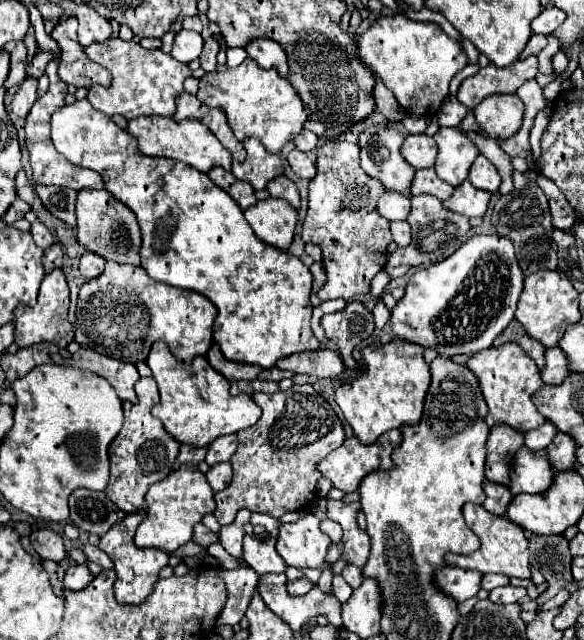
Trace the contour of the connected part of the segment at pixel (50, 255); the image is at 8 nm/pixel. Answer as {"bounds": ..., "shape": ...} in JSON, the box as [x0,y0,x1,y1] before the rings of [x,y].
{"bounds":[43,243,63,271],"shape":[[[55,243],[55,245],[51,245],[51,247],[45,251],[45,259],[43,259],[45,269],[47,269],[47,271],[51,271],[51,269],[61,267],[61,259],[63,259],[63,251],[61,251],[61,247],[59,247],[57,243]]]}

